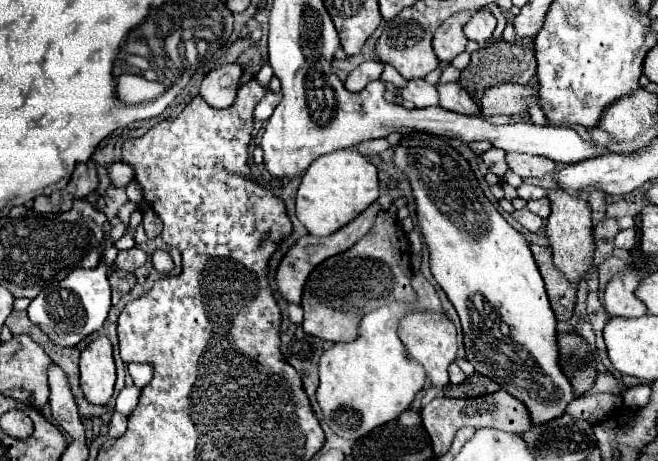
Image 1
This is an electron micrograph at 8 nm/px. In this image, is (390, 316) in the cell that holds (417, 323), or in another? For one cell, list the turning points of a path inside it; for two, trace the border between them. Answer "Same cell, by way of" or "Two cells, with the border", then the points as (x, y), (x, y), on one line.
Two cells, with the border (416, 363), (408, 356), (407, 350), (399, 337), (399, 323), (403, 320), (403, 317), (410, 316), (412, 312), (444, 312)

